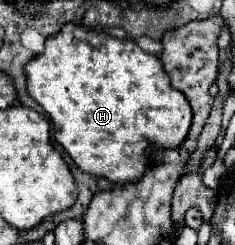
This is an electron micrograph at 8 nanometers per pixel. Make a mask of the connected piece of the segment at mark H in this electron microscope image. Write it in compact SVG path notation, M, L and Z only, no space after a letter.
M65 24L45 40L45 50L25 64L27 92L43 106L53 120L55 140L73 162L87 174L109 178L115 184L129 184L141 178L149 166L149 148L173 148L183 142L191 126L191 106L179 90L171 88L161 60L137 46L131 38L113 38L87 26Z

